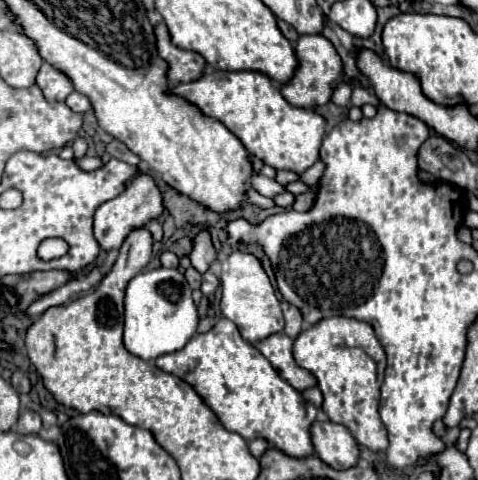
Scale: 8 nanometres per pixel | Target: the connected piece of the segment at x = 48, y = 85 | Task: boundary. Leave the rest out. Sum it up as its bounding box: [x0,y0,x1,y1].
[37,63,73,101]

